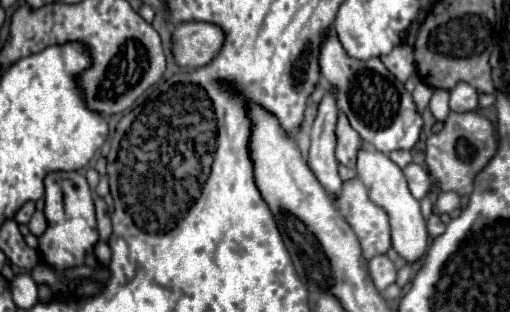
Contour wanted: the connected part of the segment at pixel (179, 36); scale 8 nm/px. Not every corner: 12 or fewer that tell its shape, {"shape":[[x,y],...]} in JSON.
{"shape":[[207,22],[173,30],[177,66],[199,68],[223,46],[223,32]]}

